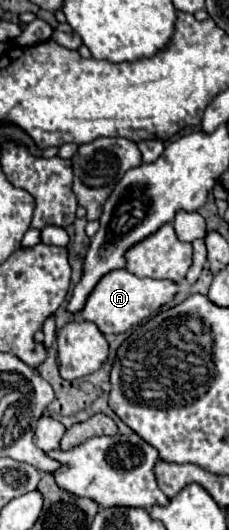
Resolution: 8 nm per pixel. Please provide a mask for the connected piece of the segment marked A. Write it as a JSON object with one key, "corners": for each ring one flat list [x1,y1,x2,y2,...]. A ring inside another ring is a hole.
{"corners":[[111,270,105,274,95,290,87,296,87,302,79,316,97,324,103,334,121,334,129,328,139,325,143,320,155,314,163,304,171,302,177,294,177,284,171,280,153,280,153,278,139,278,127,270]]}

